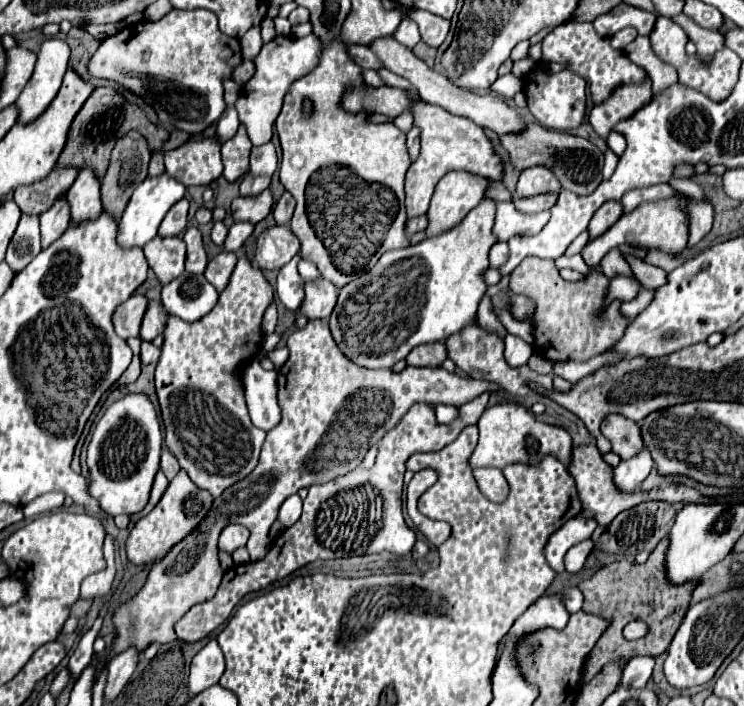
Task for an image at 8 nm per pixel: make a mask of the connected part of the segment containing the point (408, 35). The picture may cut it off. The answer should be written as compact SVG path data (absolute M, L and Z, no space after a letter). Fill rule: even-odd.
M403 19L401 21L401 25L397 27L397 31L395 31L395 39L399 41L399 43L403 43L405 47L409 47L409 49L413 49L417 43L419 43L419 31L417 31L417 25L413 23L413 21L409 21L409 19Z

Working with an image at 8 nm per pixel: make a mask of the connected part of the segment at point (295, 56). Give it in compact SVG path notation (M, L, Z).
M313 33L307 37L301 37L301 39L297 39L293 35L289 35L289 37L279 35L273 41L263 45L261 53L255 57L257 71L243 85L241 95L235 101L235 109L239 113L239 119L245 123L247 135L253 145L263 145L271 139L273 123L281 111L285 93L289 91L293 81L297 81L299 77L305 77L307 73L311 73L317 67L317 61L321 59L321 51L323 51L323 43Z

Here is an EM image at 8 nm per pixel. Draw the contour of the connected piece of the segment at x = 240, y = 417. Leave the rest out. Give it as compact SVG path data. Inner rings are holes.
M241 251L239 261L231 273L229 285L219 295L217 305L205 317L201 317L201 321L189 325L179 317L167 315L167 327L163 333L165 343L161 347L161 357L155 369L155 387L157 387L157 397L165 423L165 443L171 449L171 453L177 457L181 469L189 473L191 481L197 487L207 489L213 497L219 497L227 487L247 477L259 461L265 433L251 423L243 397L243 385L233 377L233 371L243 363L249 363L253 355L261 349L263 333L259 327L261 327L263 313L271 303L273 303L271 283L263 277L261 269L257 269L249 261L247 253Z

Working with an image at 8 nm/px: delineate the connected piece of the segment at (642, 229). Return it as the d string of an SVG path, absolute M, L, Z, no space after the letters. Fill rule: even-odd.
M669 199L669 201L659 201L659 203L643 203L633 213L621 215L621 219L609 231L605 231L601 237L589 241L583 247L581 255L583 255L585 263L589 263L589 265L599 263L613 247L621 247L621 245L629 245L629 247L639 245L645 251L677 255L687 245L687 227L685 225L687 225L687 219L685 219L685 213L677 209L677 201Z

